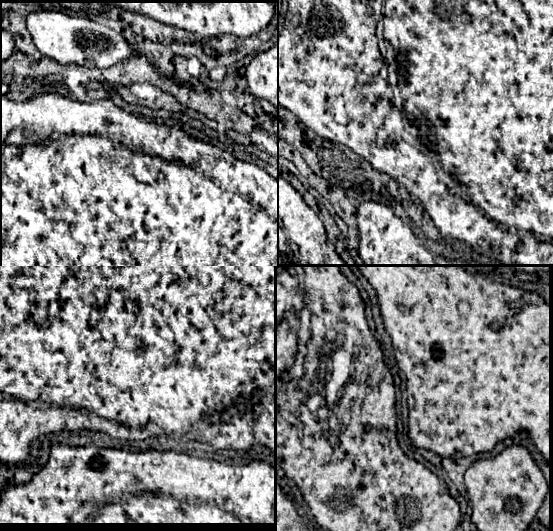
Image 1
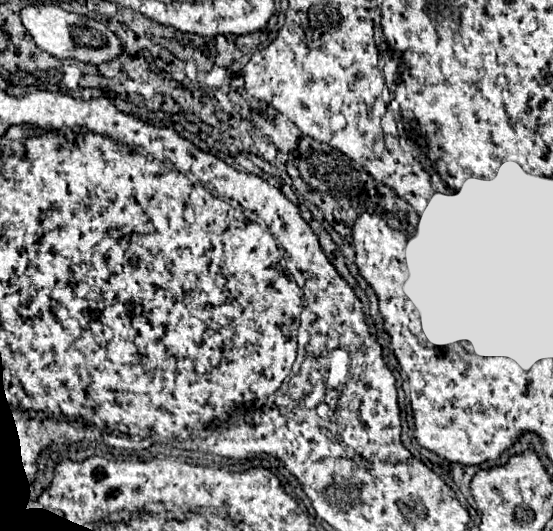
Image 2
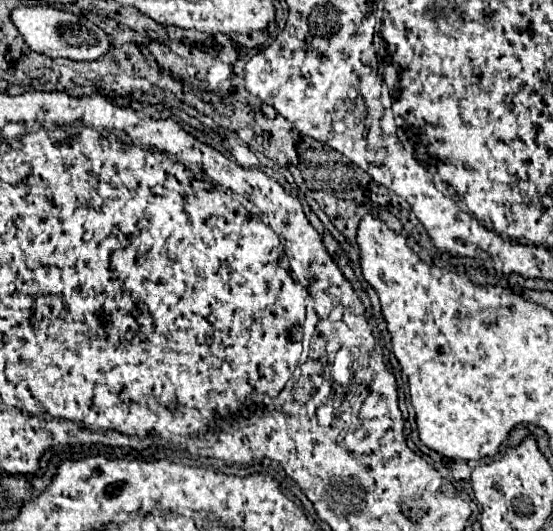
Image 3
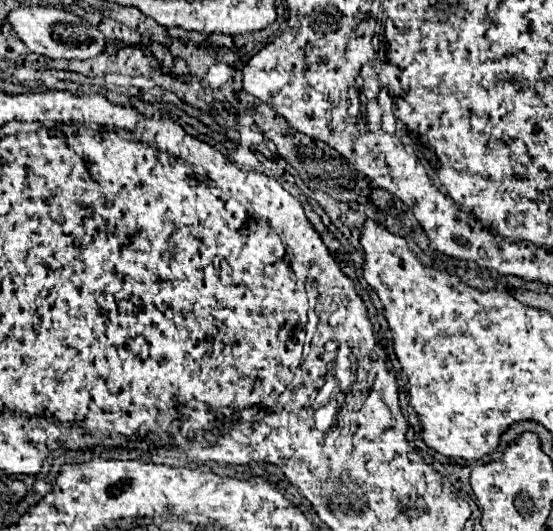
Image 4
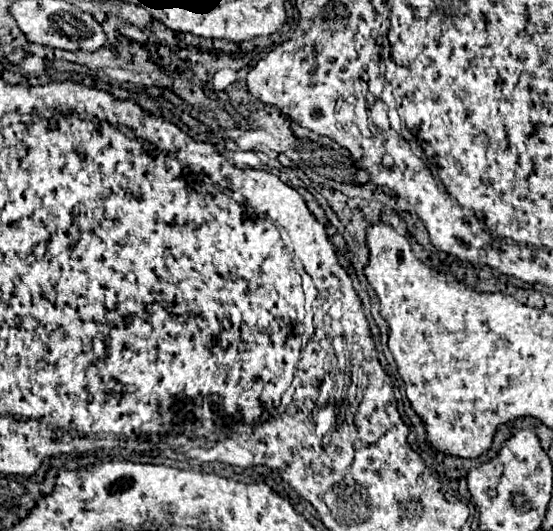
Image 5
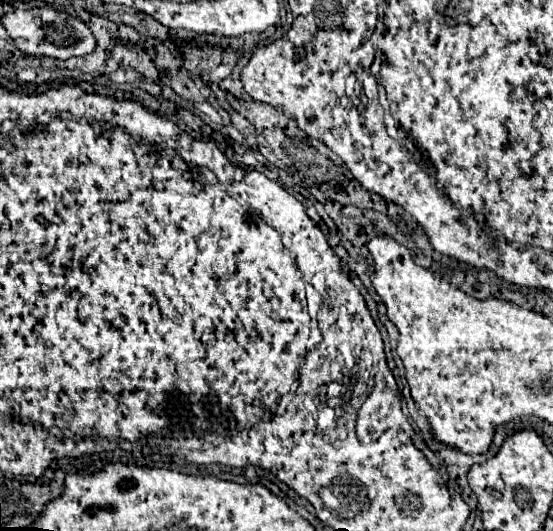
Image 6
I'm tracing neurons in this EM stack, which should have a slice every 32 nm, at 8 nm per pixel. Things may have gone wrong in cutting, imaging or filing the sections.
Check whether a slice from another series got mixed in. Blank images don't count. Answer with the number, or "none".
none

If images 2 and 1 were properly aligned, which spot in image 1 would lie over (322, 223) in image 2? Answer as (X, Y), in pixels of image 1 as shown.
(329, 213)

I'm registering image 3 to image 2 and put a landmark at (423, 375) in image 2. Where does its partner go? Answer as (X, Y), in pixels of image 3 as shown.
(422, 375)

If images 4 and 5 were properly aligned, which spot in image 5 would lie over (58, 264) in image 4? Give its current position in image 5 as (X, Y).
(55, 264)

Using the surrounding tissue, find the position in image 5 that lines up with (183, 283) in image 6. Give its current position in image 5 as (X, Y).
(185, 281)

